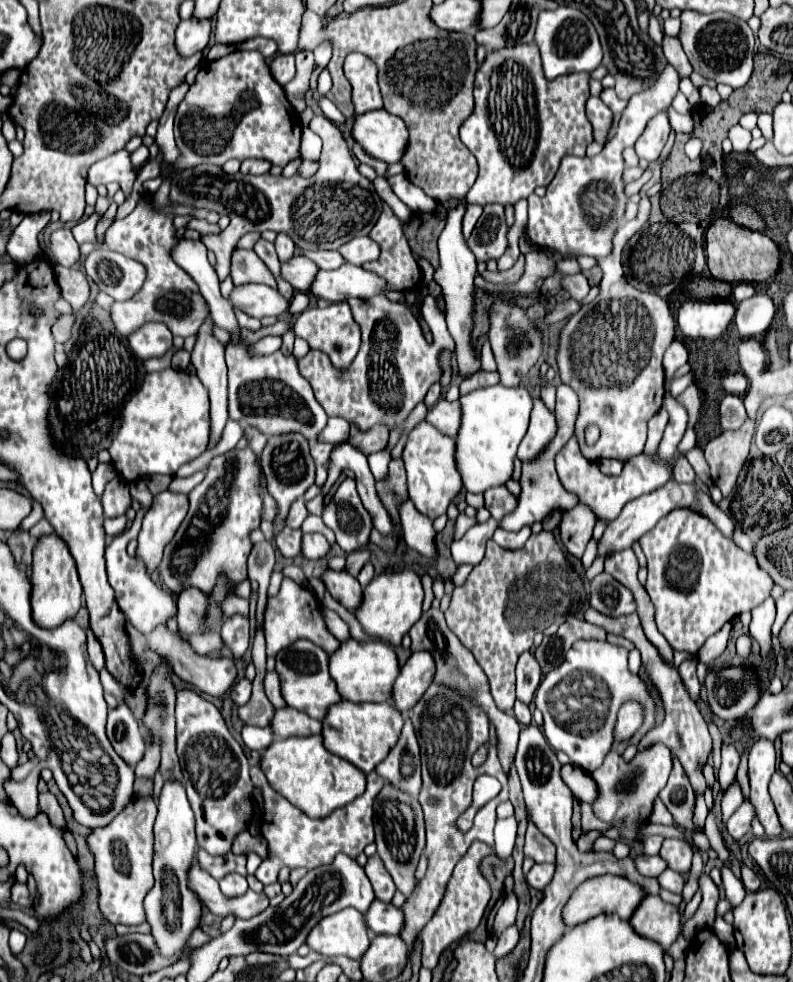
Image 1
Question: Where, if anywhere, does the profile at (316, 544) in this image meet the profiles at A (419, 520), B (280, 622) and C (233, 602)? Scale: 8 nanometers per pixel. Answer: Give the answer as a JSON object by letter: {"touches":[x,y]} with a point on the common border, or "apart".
{"A":"apart","B":"apart","C":"apart"}

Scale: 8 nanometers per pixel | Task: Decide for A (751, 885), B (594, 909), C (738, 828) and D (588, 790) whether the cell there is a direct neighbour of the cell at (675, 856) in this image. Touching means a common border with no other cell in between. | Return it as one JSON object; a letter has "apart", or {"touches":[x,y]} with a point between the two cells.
{"A":"apart","B":"apart","C":"apart","D":"apart"}

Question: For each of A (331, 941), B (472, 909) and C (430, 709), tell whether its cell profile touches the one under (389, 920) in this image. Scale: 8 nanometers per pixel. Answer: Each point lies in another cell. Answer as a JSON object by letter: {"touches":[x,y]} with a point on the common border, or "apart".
{"A":{"touches":[366,925]},"B":"apart","C":{"touches":[403,920]}}

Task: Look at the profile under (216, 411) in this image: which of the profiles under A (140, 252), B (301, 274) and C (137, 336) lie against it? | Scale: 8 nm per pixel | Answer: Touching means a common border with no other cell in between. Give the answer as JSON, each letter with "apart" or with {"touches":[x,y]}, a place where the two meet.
{"A":{"touches":[201,325]},"B":"apart","C":"apart"}

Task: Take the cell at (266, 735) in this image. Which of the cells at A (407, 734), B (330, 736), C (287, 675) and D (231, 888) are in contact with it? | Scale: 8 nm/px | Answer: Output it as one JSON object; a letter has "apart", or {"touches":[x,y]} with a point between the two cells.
{"A":"apart","B":"apart","C":"apart","D":"apart"}

